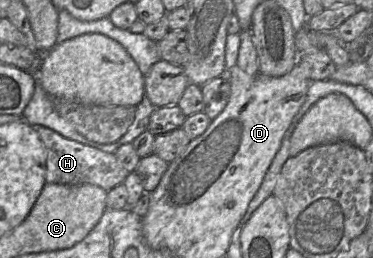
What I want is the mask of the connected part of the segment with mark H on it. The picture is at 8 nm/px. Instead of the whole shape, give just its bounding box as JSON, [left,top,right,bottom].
[33,126,129,191]

